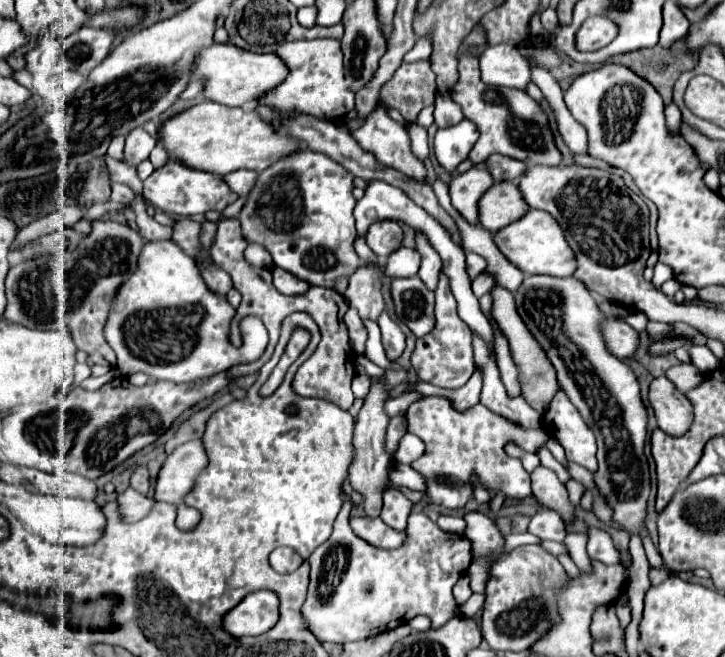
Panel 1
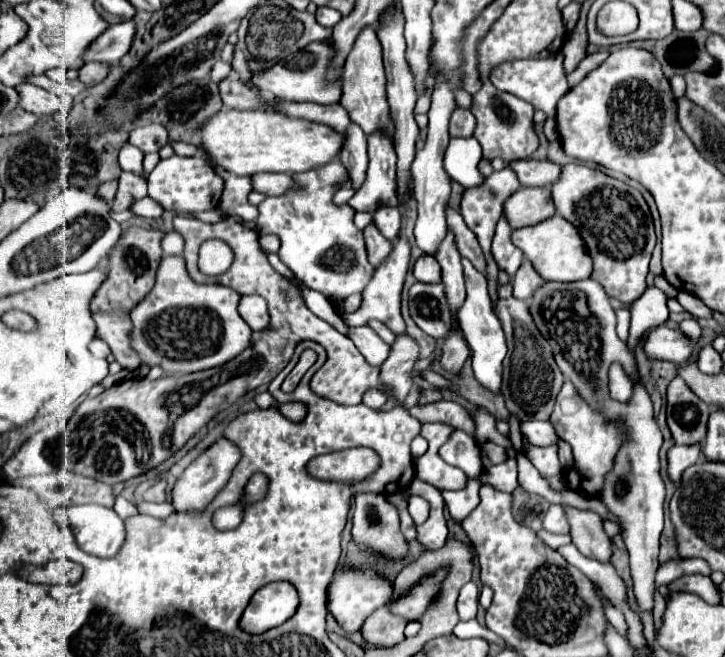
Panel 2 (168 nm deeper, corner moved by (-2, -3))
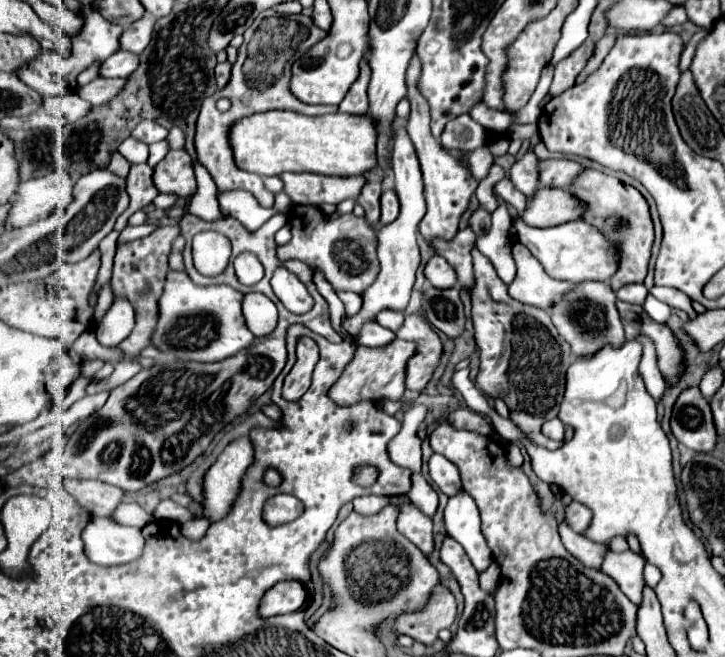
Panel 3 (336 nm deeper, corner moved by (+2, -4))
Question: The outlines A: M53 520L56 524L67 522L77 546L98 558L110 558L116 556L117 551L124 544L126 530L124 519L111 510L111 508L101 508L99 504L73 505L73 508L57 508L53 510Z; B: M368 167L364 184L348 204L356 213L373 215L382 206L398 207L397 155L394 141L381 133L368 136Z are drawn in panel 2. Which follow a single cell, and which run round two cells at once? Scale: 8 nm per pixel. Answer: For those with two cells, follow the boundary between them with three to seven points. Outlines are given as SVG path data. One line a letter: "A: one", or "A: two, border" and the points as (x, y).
A: one
B: one

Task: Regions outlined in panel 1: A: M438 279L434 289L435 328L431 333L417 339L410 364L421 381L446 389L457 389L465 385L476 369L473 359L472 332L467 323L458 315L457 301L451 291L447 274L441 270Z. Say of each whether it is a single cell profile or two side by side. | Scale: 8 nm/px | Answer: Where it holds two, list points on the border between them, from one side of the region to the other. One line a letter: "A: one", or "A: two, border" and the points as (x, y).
A: one

